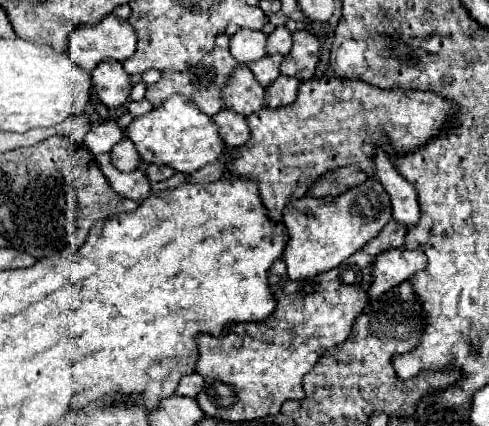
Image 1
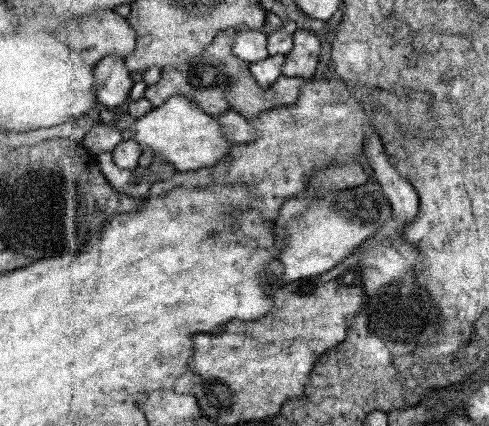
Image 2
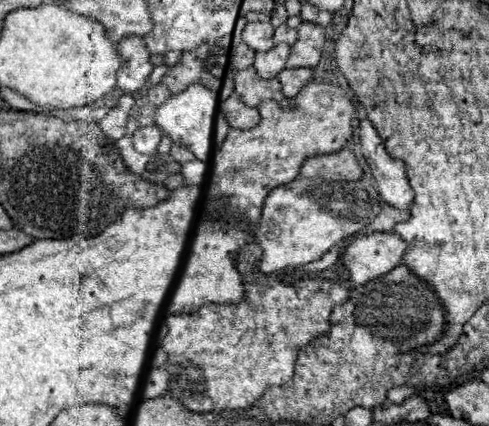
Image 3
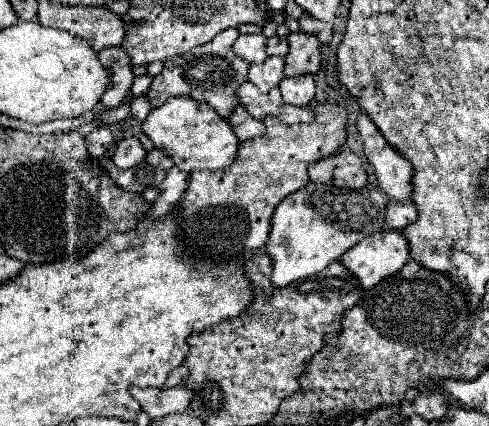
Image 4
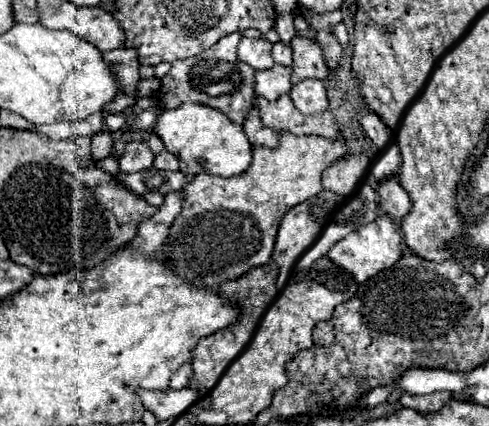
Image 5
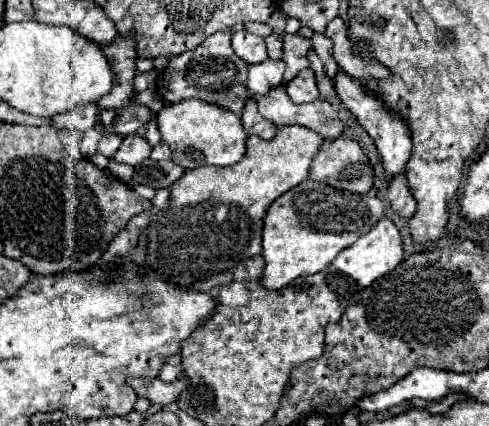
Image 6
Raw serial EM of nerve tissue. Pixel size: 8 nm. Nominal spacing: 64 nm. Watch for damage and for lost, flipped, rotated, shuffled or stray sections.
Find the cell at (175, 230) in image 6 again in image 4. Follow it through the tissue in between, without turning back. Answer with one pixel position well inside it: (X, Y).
(229, 211)

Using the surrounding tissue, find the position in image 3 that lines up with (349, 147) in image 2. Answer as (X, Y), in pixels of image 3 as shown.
(345, 141)

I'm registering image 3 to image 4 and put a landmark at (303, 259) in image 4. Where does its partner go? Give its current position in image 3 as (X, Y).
(289, 249)

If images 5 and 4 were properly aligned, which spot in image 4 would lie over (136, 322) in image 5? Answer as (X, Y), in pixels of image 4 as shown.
(129, 316)

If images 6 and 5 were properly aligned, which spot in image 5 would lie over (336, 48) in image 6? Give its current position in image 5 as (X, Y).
(344, 55)

